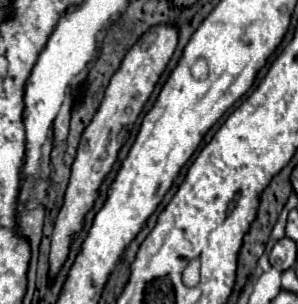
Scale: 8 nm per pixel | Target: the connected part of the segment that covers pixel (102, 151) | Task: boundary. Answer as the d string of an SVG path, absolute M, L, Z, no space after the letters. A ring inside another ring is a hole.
M156 26L156 28L148 30L124 56L118 72L112 76L108 88L106 88L106 94L104 94L104 100L102 100L98 112L94 114L92 122L86 126L80 146L78 146L76 160L72 164L72 176L70 176L70 182L68 182L68 188L64 194L64 204L60 208L60 214L54 224L54 232L52 232L50 268L48 268L48 278L52 284L68 258L68 252L70 252L72 242L76 240L76 234L84 228L84 218L98 198L102 180L110 174L122 144L128 140L128 134L130 134L134 122L138 120L146 100L154 92L154 84L160 80L168 60L172 58L176 42L178 42L176 28Z

